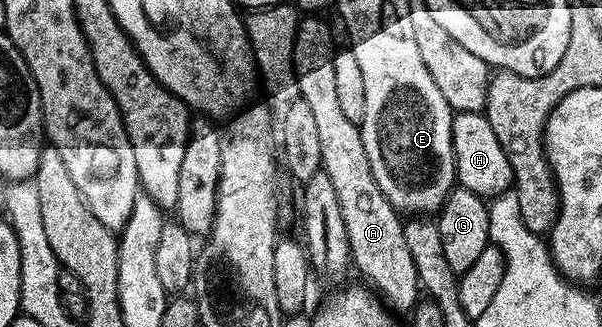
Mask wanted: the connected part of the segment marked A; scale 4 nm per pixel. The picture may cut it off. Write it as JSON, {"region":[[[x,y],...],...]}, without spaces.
{"region":[[[303,16],[298,19],[293,40],[293,68],[299,89],[299,97],[309,104],[311,113],[315,118],[315,127],[318,129],[321,144],[321,164],[323,171],[329,176],[333,189],[337,191],[337,200],[341,203],[341,220],[345,220],[345,232],[349,236],[351,261],[354,269],[359,269],[359,274],[364,283],[374,290],[392,311],[414,311],[421,298],[421,287],[417,268],[413,268],[413,255],[405,245],[405,232],[403,231],[404,219],[399,211],[385,200],[385,192],[377,188],[377,180],[373,180],[373,172],[369,168],[369,158],[365,156],[365,144],[361,144],[361,132],[358,122],[345,117],[337,97],[336,78],[334,76],[333,60],[337,43],[331,35],[331,26],[323,16]]]}

